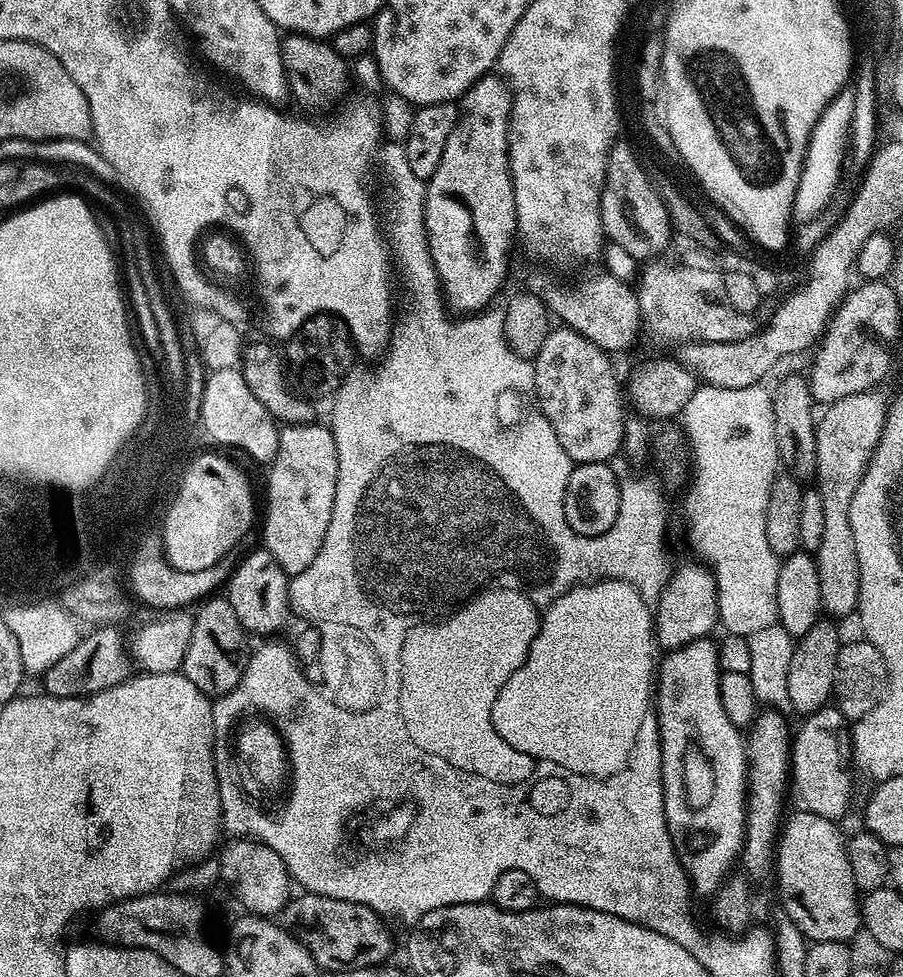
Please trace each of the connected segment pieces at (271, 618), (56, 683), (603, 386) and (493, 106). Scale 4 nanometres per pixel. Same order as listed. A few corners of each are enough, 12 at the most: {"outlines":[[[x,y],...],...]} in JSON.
{"outlines":[[[250,553],[226,584],[245,633],[272,636],[294,617],[290,578]],[[115,627],[89,631],[42,674],[50,696],[93,696],[130,675]],[[553,327],[536,402],[576,464],[624,447],[612,360]],[[466,90],[424,189],[445,305],[489,307],[517,235],[512,93]]]}

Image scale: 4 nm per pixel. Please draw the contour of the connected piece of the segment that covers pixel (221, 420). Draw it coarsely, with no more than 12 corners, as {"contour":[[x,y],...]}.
{"contour":[[240,370],[208,372],[199,423],[261,466],[280,428]]}

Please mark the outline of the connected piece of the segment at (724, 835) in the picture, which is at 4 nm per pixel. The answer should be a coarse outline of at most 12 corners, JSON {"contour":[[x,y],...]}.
{"contour":[[716,644],[654,676],[666,826],[693,893],[741,859],[746,740]]}

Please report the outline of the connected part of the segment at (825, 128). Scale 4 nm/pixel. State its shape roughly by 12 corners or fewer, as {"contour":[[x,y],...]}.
{"contour":[[854,86],[828,103],[808,143],[792,217],[812,222],[846,158]]}

